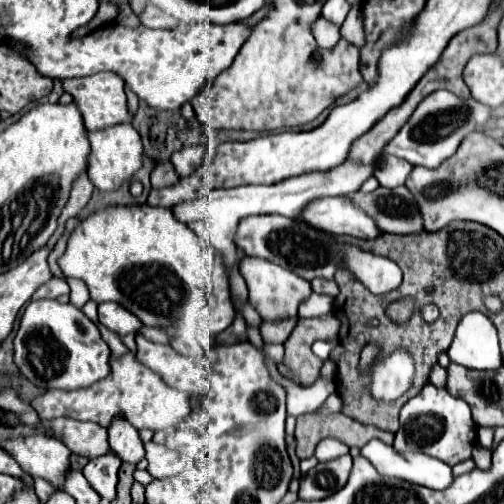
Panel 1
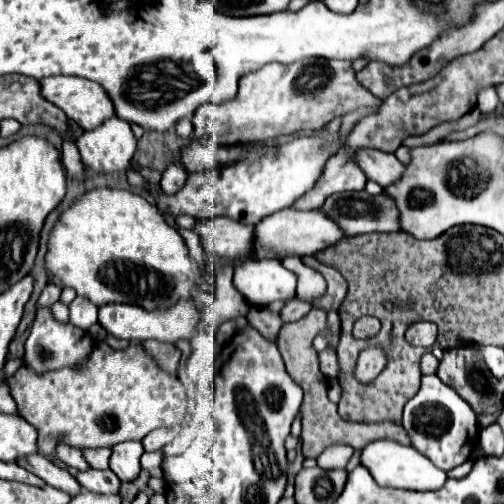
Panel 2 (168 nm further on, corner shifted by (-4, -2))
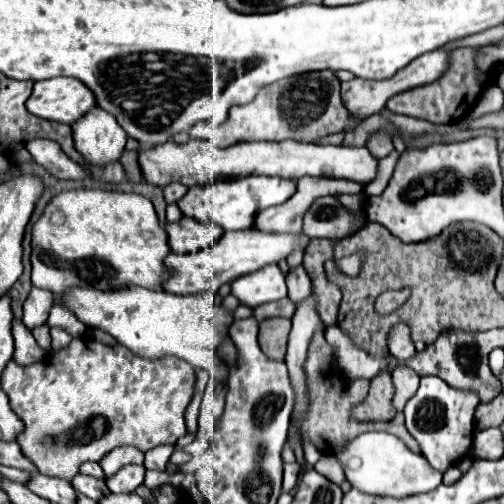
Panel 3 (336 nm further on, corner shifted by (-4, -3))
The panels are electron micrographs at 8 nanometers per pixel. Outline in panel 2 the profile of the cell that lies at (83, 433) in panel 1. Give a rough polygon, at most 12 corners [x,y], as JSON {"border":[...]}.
{"border":[[82,449],[94,469],[108,469],[110,449]]}

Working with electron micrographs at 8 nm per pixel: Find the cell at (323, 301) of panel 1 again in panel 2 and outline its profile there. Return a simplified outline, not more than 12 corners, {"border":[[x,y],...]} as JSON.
{"border":[[300,257],[282,265],[298,277],[298,299],[314,305],[326,295],[324,277]]}

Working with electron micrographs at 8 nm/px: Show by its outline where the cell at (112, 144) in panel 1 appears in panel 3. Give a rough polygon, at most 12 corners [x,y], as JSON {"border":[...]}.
{"border":[[94,106],[72,124],[76,150],[96,166],[126,146],[116,118]]}

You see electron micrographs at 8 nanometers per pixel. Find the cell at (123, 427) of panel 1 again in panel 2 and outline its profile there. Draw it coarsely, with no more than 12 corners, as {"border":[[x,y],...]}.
{"border":[[140,441],[112,447],[110,469],[120,481],[140,473]]}

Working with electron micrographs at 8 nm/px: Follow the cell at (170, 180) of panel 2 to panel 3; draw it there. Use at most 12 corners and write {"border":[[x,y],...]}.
{"border":[[168,184],[164,198],[168,204],[178,202],[186,194],[186,186]]}

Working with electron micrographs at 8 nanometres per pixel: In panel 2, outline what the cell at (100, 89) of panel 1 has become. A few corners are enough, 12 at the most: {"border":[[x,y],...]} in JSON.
{"border":[[46,77],[42,95],[86,131],[114,117],[102,85]]}

